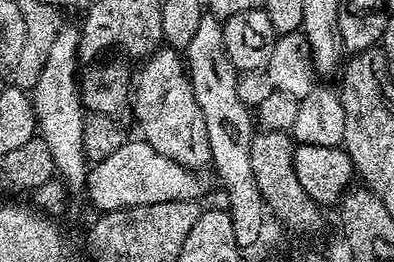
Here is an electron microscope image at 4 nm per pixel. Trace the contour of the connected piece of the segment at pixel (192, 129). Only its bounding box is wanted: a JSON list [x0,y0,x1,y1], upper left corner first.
[131,46,210,170]

